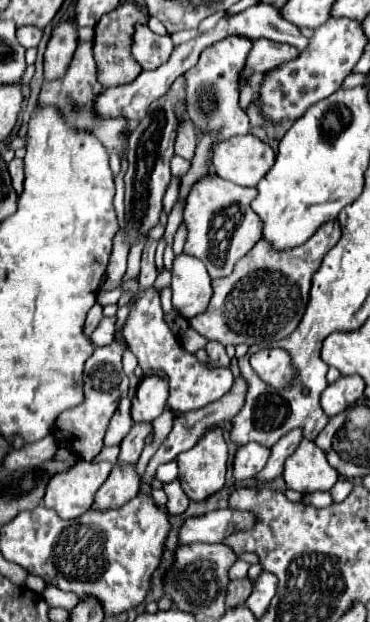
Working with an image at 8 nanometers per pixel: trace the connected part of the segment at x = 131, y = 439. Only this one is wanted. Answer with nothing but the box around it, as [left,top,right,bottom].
[118,422,154,464]

